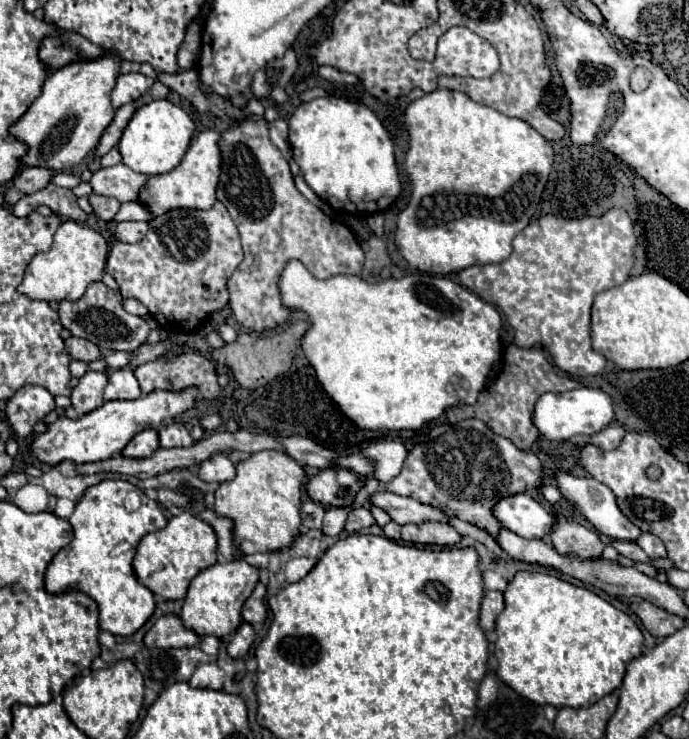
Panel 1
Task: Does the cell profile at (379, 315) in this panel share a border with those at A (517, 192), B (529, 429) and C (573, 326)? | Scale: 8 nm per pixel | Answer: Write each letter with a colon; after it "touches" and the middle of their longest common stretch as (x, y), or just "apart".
A: touches (432, 274)
B: touches (462, 404)
C: touches (481, 298)

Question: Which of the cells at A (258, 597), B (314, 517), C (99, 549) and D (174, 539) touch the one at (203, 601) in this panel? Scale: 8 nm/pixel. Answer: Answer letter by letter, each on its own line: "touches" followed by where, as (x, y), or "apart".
A: touches (247, 598)
B: apart
C: apart
D: touches (195, 576)

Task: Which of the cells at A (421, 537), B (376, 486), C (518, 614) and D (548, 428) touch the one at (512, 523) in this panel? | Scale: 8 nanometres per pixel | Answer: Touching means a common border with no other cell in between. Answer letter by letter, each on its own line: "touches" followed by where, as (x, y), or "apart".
A: apart
B: touches (499, 500)
C: apart
D: apart

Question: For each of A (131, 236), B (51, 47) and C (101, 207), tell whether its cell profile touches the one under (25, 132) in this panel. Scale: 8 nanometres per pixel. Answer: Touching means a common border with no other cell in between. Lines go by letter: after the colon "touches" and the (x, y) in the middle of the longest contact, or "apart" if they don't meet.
A: apart
B: touches (79, 61)
C: apart

